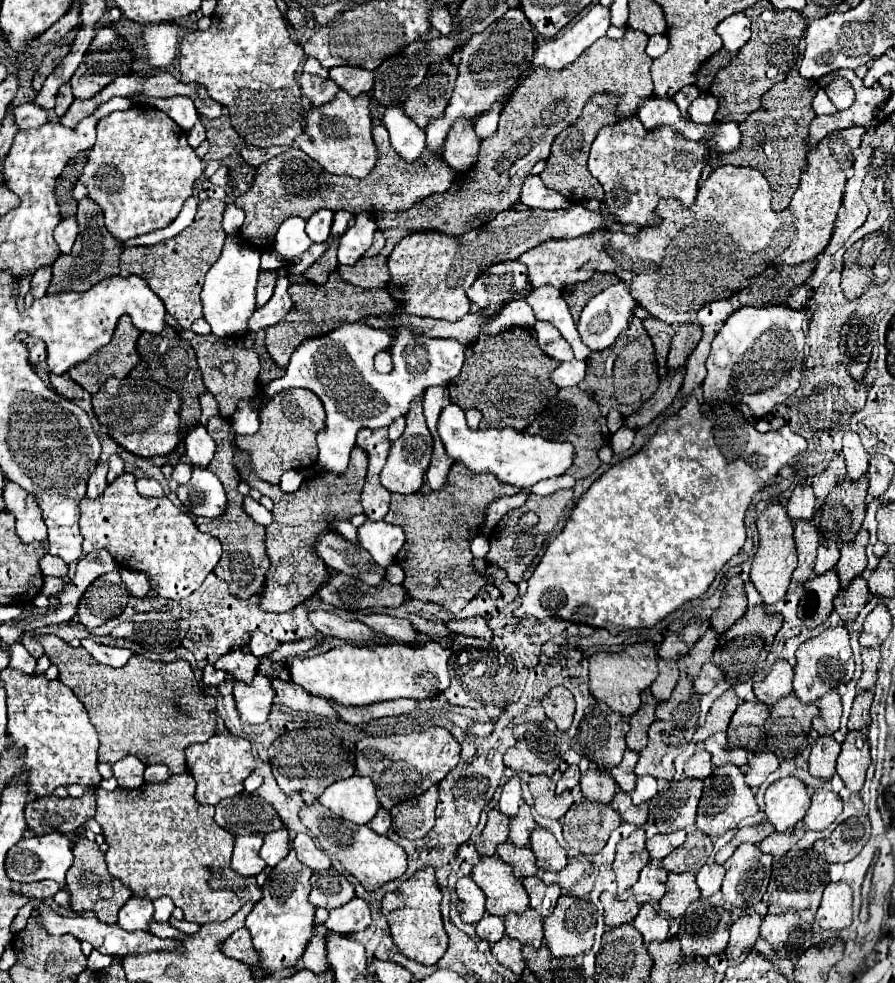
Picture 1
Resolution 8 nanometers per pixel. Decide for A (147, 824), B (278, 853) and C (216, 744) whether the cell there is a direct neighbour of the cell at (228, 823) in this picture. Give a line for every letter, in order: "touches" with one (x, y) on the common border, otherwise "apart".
A: touches (219, 825)
B: touches (273, 831)
C: touches (227, 797)

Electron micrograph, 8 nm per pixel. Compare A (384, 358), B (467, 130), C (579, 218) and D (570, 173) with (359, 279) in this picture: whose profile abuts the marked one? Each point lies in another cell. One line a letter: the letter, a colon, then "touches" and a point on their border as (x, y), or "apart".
A: apart
B: touches (476, 158)
C: touches (437, 231)
D: touches (581, 113)

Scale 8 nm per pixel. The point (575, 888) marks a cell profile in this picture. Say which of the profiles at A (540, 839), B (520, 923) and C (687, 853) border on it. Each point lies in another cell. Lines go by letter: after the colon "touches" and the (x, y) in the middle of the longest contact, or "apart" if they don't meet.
A: touches (555, 871)
B: apart
C: apart

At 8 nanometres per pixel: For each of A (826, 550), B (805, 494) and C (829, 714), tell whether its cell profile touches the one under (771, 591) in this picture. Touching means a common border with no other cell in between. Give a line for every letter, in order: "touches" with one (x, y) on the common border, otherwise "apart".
A: apart
B: touches (788, 515)
C: apart

